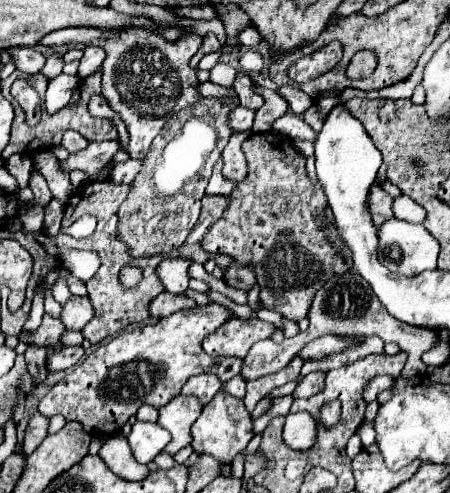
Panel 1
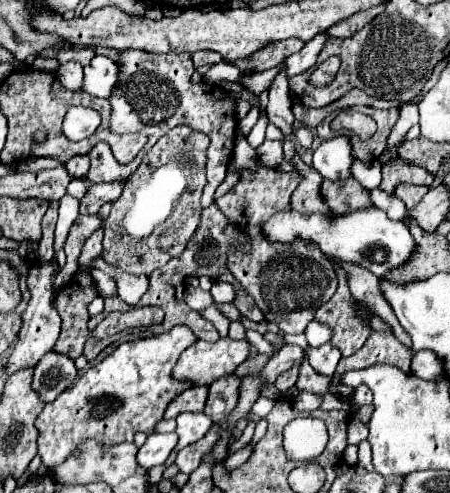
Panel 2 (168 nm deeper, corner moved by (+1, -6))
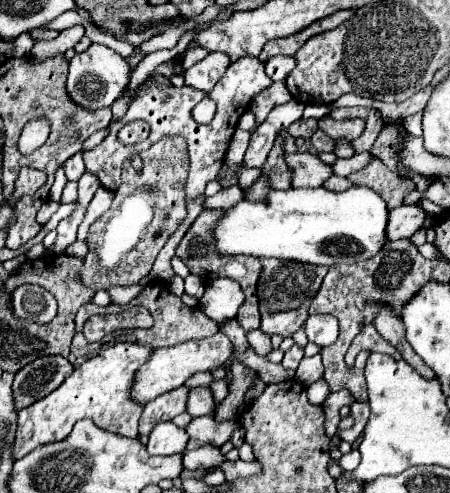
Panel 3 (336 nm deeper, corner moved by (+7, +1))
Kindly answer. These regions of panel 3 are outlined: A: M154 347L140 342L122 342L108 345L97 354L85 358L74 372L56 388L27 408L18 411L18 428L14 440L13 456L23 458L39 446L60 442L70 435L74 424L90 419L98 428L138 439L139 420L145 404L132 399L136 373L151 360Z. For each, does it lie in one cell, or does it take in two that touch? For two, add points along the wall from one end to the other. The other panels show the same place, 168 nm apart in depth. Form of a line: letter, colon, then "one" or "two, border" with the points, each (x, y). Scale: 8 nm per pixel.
A: one

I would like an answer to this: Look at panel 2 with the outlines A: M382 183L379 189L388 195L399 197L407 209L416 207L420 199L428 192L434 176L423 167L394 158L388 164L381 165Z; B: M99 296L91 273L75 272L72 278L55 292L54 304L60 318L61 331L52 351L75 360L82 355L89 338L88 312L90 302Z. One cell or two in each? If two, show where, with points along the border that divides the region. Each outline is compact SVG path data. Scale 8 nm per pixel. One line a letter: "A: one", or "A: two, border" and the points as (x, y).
A: two, border (428, 186), (404, 182), (394, 189), (395, 193)
B: one

